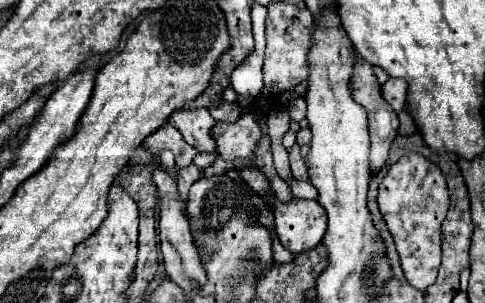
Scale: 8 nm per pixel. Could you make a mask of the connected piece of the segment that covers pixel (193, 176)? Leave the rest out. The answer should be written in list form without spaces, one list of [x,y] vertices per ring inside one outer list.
[[[191,163],[189,167],[185,167],[185,169],[179,169],[179,173],[177,173],[177,189],[179,189],[179,195],[181,195],[181,199],[183,199],[183,213],[185,213],[185,217],[189,219],[189,215],[187,215],[187,193],[189,193],[189,187],[197,181],[201,177],[201,171]]]

